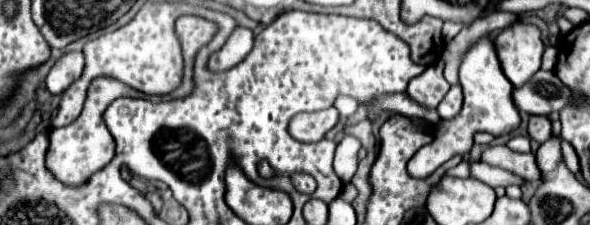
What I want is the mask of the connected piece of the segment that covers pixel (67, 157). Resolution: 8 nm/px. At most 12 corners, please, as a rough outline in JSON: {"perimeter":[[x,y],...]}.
{"perimeter":[[117,79],[89,86],[81,115],[51,129],[45,165],[79,187],[113,161],[103,111],[125,95],[151,101]]}

